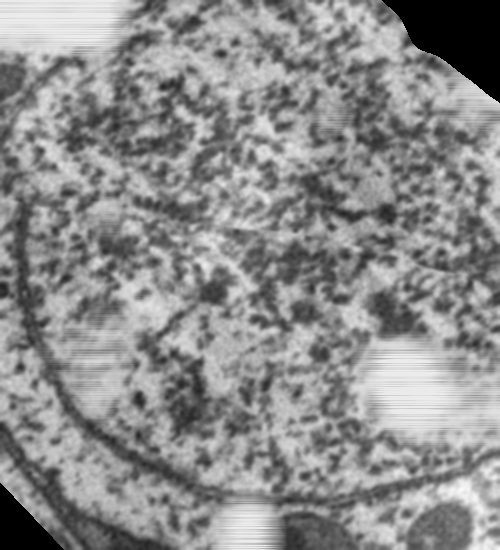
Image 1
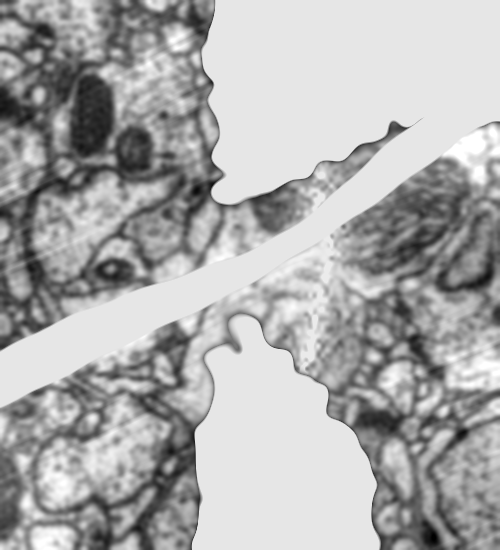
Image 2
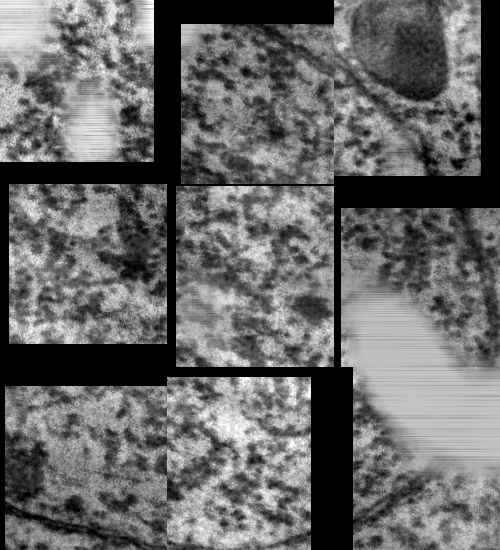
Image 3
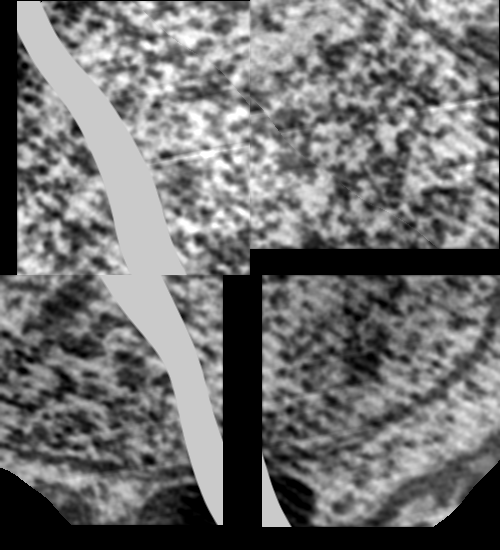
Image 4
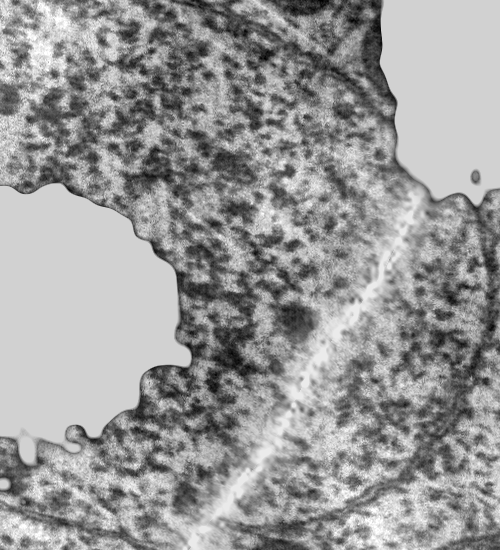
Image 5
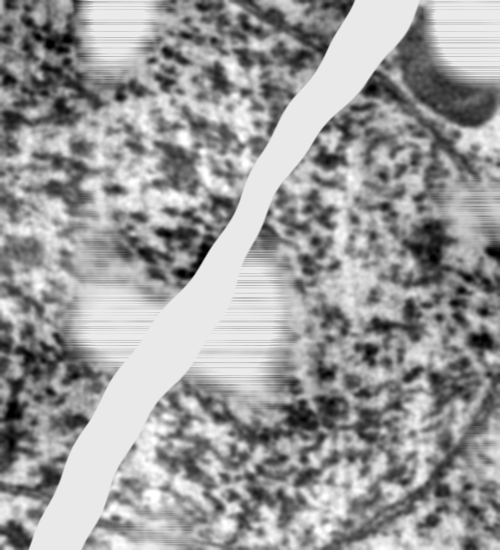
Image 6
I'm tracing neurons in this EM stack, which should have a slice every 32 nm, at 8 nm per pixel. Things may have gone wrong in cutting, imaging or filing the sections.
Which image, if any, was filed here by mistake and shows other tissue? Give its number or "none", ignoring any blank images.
2

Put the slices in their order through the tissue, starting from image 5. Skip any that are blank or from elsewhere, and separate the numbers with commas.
5, 3, 1, 4, 6

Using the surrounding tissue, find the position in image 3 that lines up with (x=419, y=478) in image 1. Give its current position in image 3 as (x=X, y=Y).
(x=295, y=52)

